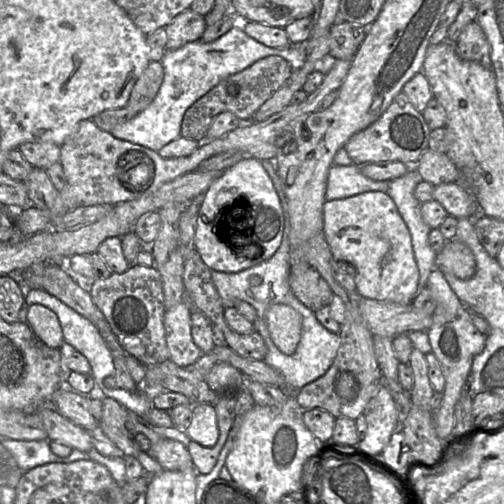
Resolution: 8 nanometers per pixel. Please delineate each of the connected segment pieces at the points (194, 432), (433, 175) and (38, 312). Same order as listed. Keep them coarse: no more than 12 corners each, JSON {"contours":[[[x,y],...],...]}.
{"contours":[[[213,404],[194,405],[184,432],[204,447],[218,438]],[[426,148],[416,168],[434,186],[456,182],[459,170],[447,154]],[[41,304],[27,306],[26,322],[51,348],[63,343],[57,315]]]}

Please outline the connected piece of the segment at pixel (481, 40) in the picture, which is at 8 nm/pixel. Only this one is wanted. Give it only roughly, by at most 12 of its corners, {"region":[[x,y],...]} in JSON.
{"region":[[476,20],[461,31],[461,59],[492,69],[490,45]]}

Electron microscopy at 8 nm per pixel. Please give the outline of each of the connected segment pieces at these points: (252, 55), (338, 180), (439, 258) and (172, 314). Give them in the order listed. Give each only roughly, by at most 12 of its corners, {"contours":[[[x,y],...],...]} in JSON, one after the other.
{"contours":[[[241,23],[161,60],[156,97],[110,134],[158,152],[186,110],[267,56],[304,65],[304,43],[268,47]],[[332,165],[326,200],[368,191],[387,192],[389,181],[366,177],[361,166]],[[453,238],[436,254],[435,268],[468,280],[476,262]],[[184,300],[164,314],[168,360],[179,367],[203,355]]]}

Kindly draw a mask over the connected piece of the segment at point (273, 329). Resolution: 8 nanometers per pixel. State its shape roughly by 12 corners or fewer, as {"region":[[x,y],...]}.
{"region":[[272,304],[266,325],[274,345],[295,352],[302,316],[285,304]]}

